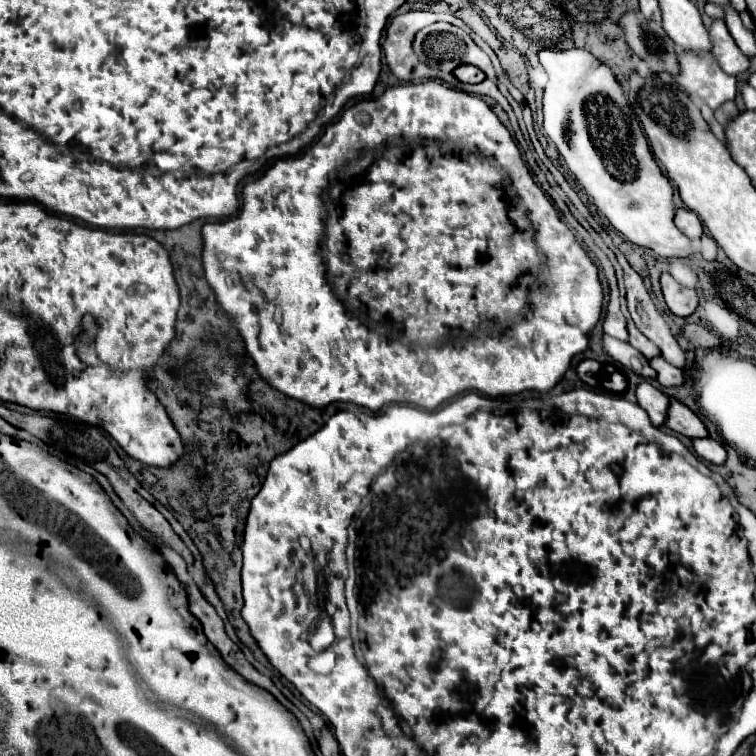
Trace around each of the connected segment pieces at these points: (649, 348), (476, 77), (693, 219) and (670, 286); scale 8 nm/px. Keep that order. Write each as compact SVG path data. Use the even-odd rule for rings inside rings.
M628 318L628 342L638 350L642 352L646 358L654 358L654 354L660 354L660 350L634 326L634 322Z
M462 64L454 70L454 76L460 80L460 82L468 82L468 84L478 84L486 78L486 74L476 68L476 66L468 66L468 64Z
M686 208L676 212L676 226L682 230L682 234L686 234L694 242L700 240L700 236L704 234L704 226L702 226L700 218L694 212L686 210Z
M664 272L660 276L660 282L662 282L664 300L666 300L666 304L668 304L672 314L686 318L686 316L690 316L696 310L696 306L698 306L696 290L680 286L668 272Z

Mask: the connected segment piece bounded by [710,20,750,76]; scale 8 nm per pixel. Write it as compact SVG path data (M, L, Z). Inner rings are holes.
M714 20L712 28L710 28L710 36L712 36L712 42L714 42L712 54L714 54L714 58L718 60L720 68L722 68L726 74L738 76L740 72L746 72L746 70L748 70L750 60L748 60L748 56L742 54L742 50L736 46L736 42L734 42L734 38L730 36L724 20Z

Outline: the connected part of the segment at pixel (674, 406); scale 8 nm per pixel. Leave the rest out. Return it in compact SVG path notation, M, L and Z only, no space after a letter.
M670 398L666 426L670 430L678 432L678 434L688 436L688 438L704 438L704 436L708 436L708 430L702 424L702 420L686 404L682 404L676 398Z

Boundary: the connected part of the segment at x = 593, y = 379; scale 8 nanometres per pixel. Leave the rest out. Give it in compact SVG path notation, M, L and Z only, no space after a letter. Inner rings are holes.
M582 360L576 366L576 374L588 386L596 386L598 384L598 372L600 372L600 368L602 368L602 364L596 362L596 360Z

